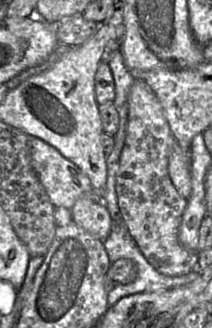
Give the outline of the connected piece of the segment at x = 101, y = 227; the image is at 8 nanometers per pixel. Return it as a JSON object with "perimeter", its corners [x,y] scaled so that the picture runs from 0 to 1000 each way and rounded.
{"perimeter":[[[382,601],[330,640],[344,674],[434,723],[481,738],[509,723],[533,671],[486,616]]]}

